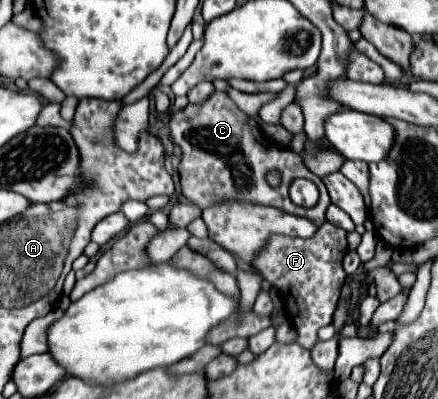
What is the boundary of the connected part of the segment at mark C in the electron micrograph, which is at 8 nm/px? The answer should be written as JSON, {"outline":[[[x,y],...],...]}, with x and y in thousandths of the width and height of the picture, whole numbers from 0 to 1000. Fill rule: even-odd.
{"outline":[[[489,226],[466,256],[429,261],[420,276],[397,276],[388,286],[384,321],[393,361],[416,376],[416,401],[406,411],[416,486],[457,521],[475,521],[479,511],[493,511],[511,496],[534,496],[676,531],[680,541],[726,551],[726,566],[744,551],[740,536],[753,516],[753,491],[740,456],[699,421],[676,381],[626,361],[594,326],[566,316],[562,286],[516,241],[516,231]],[[621,421],[639,426],[644,436],[639,471],[616,471],[607,461],[607,431]],[[676,446],[703,446],[726,466],[731,501],[721,516],[689,521],[662,501],[658,471]]]}

